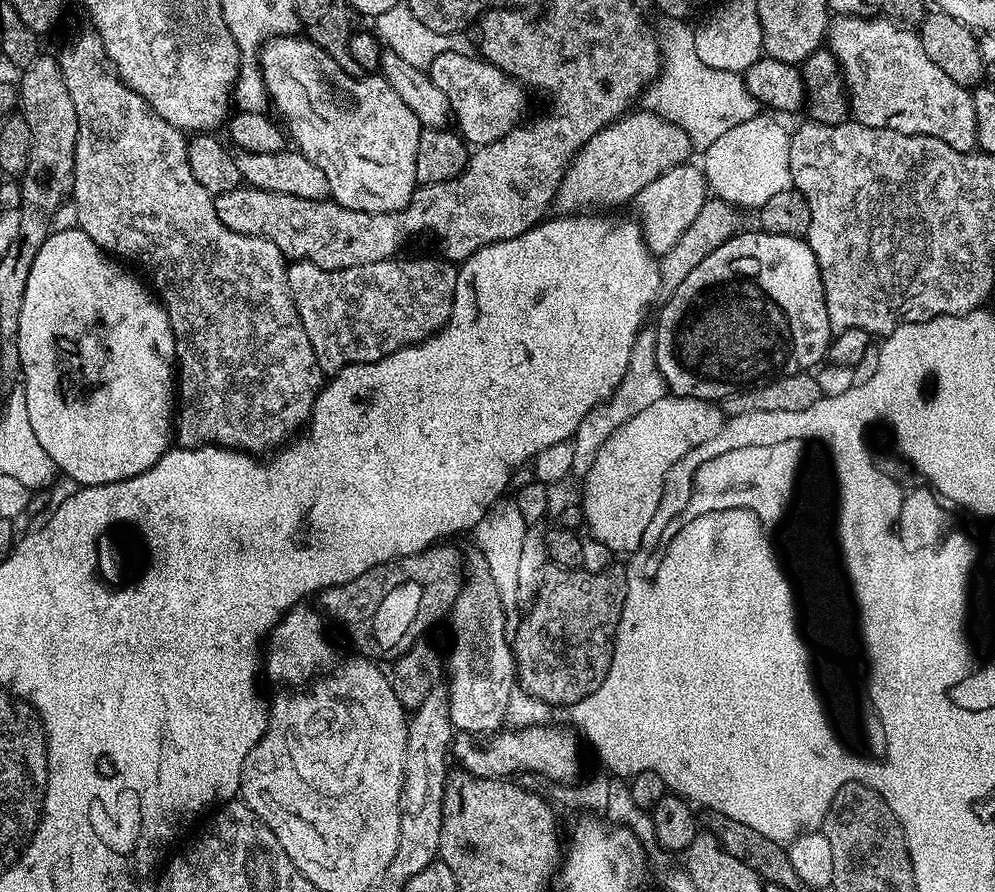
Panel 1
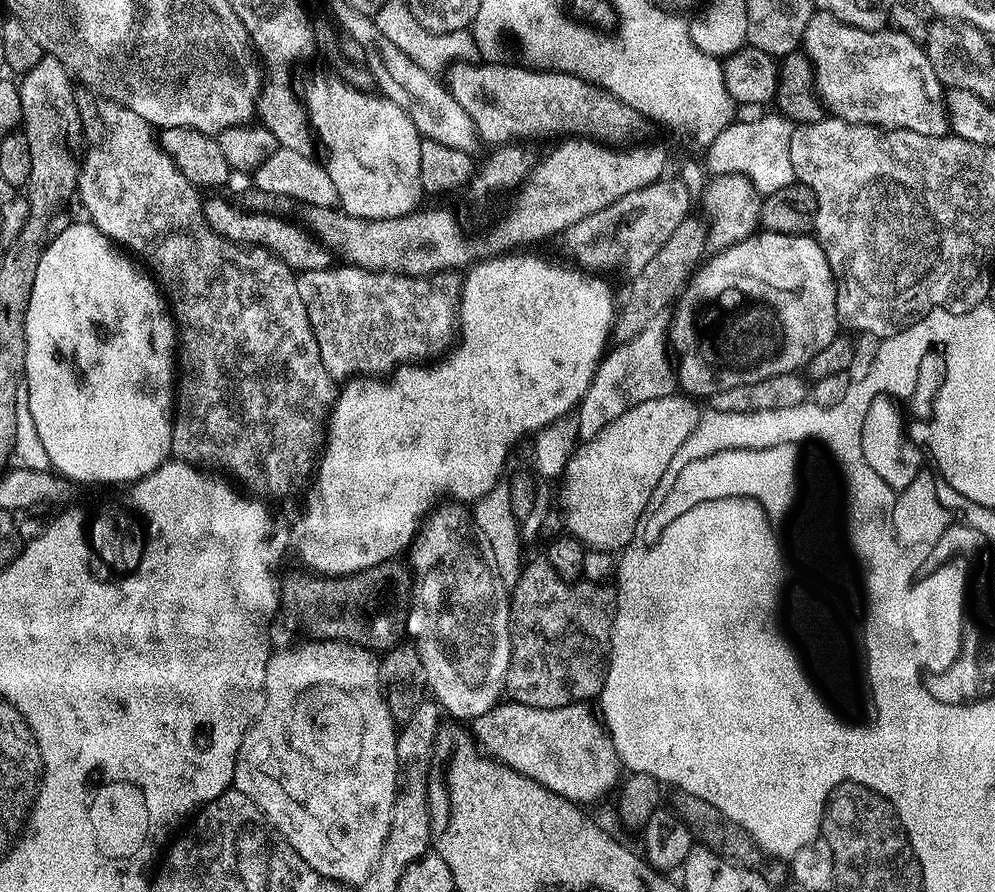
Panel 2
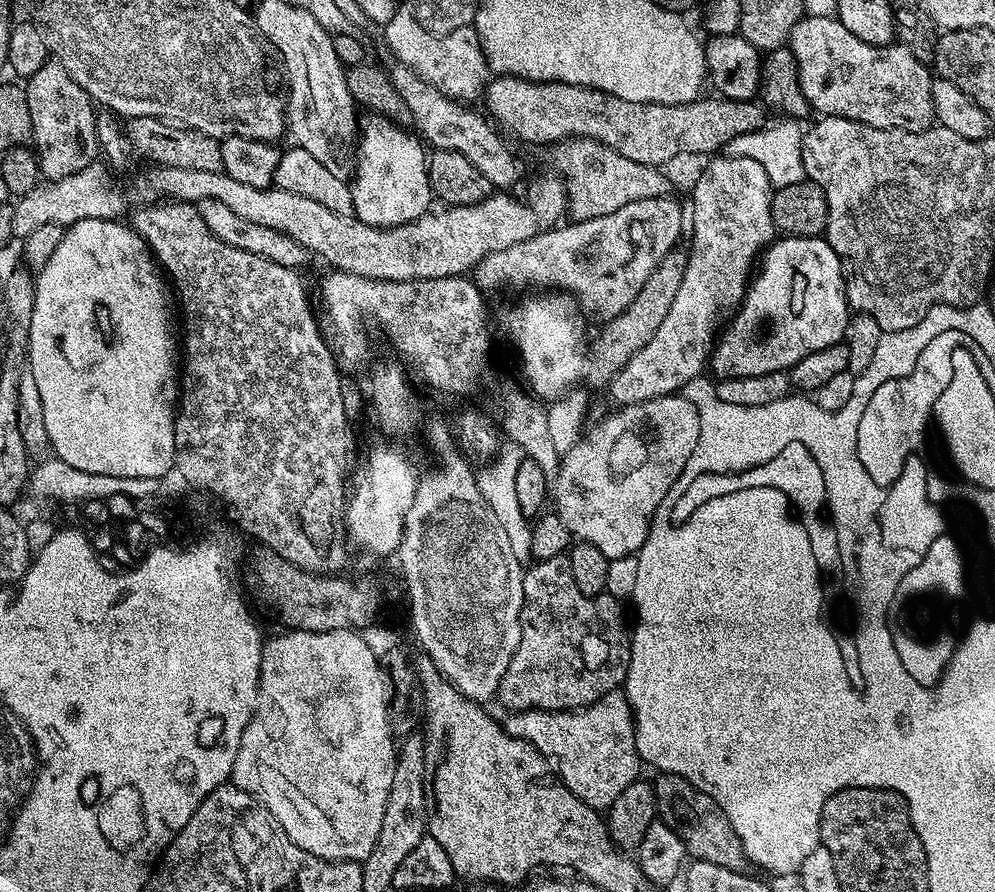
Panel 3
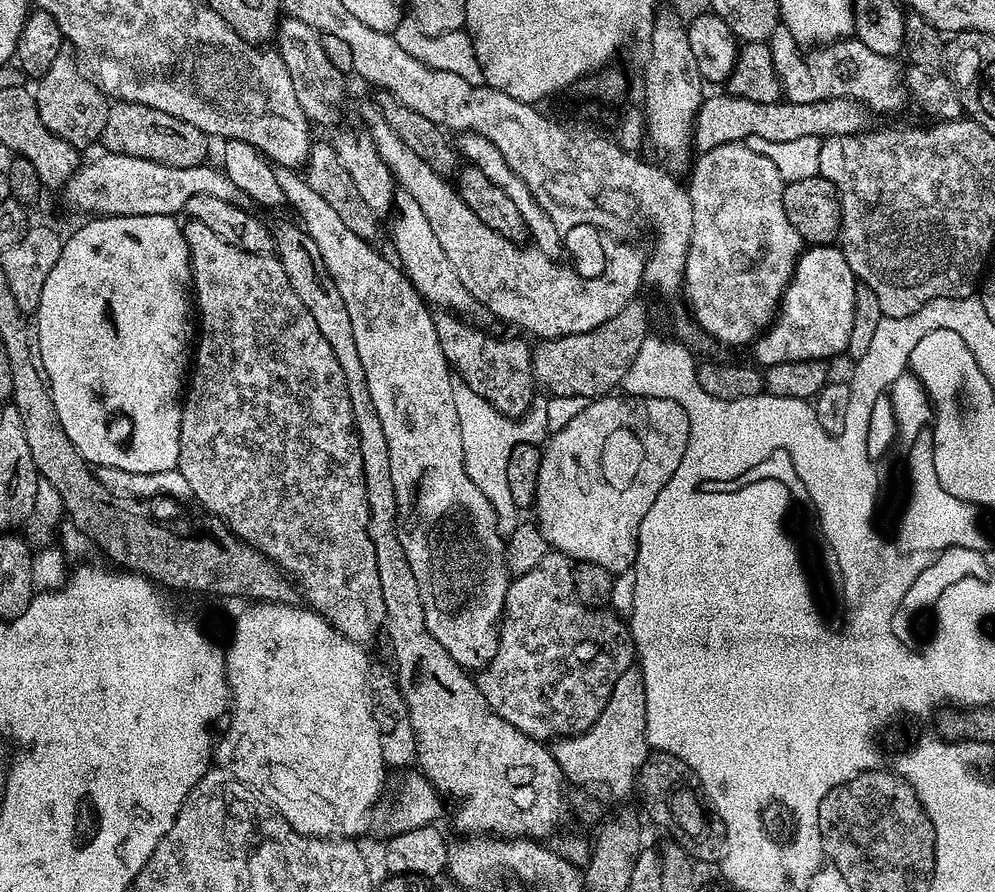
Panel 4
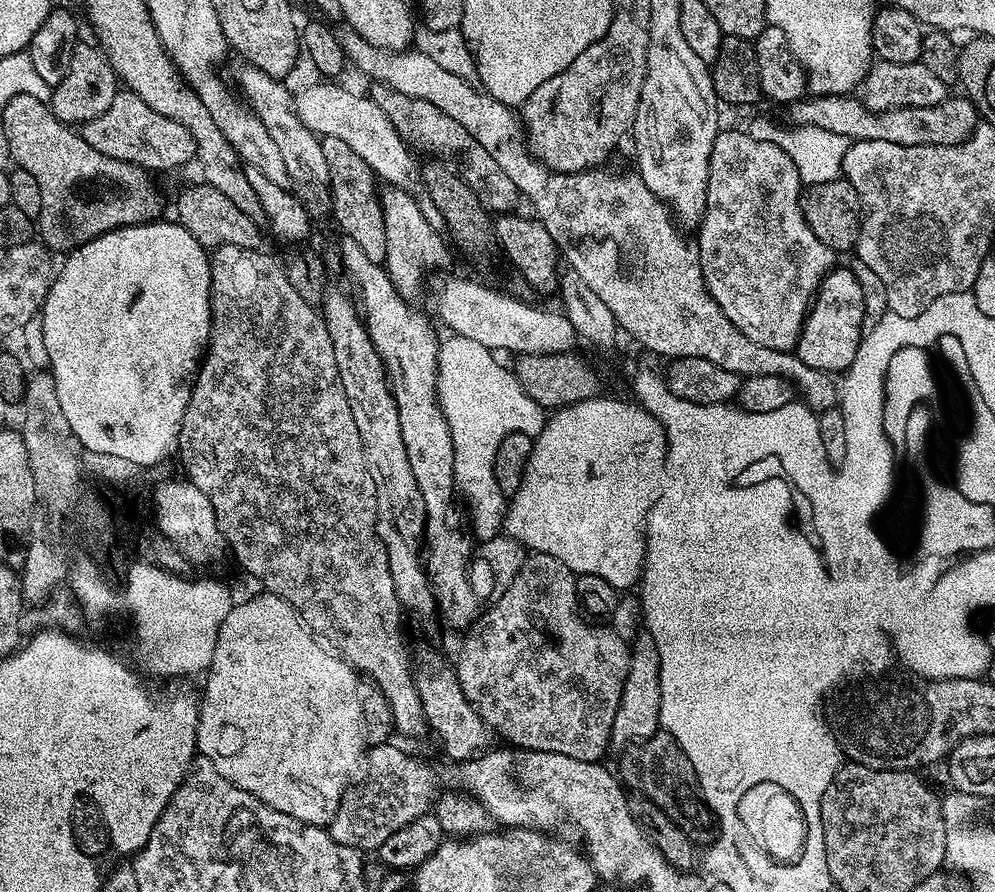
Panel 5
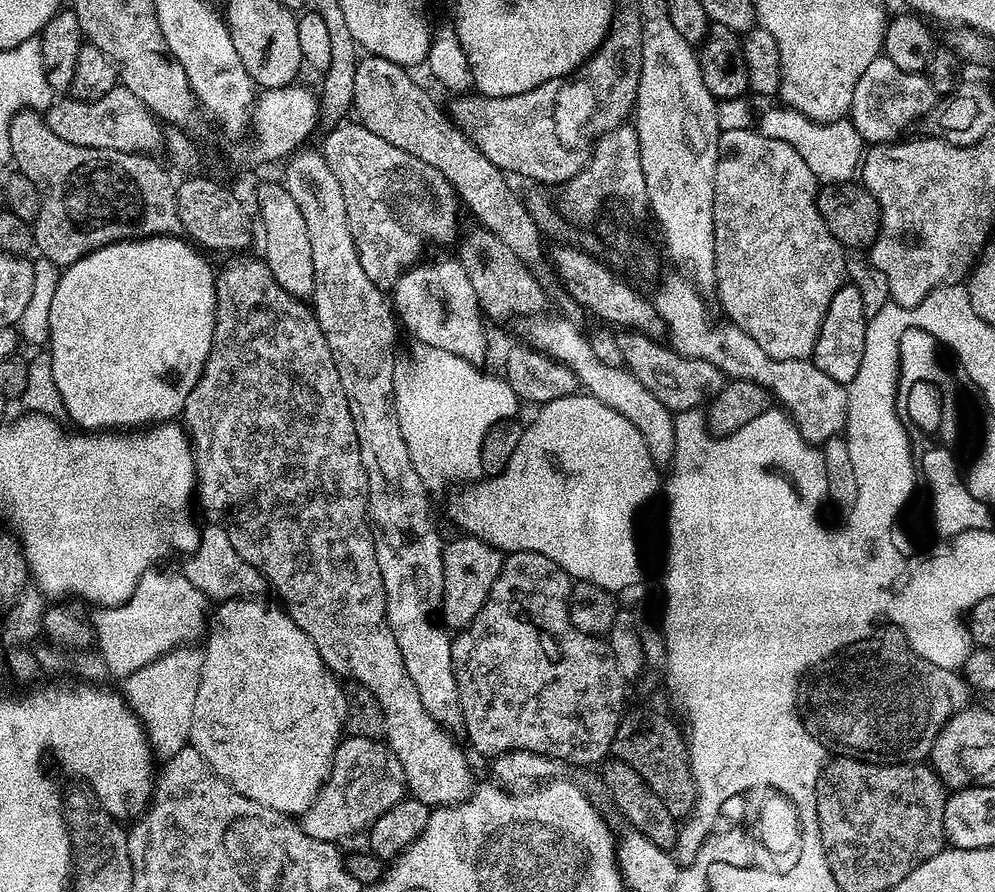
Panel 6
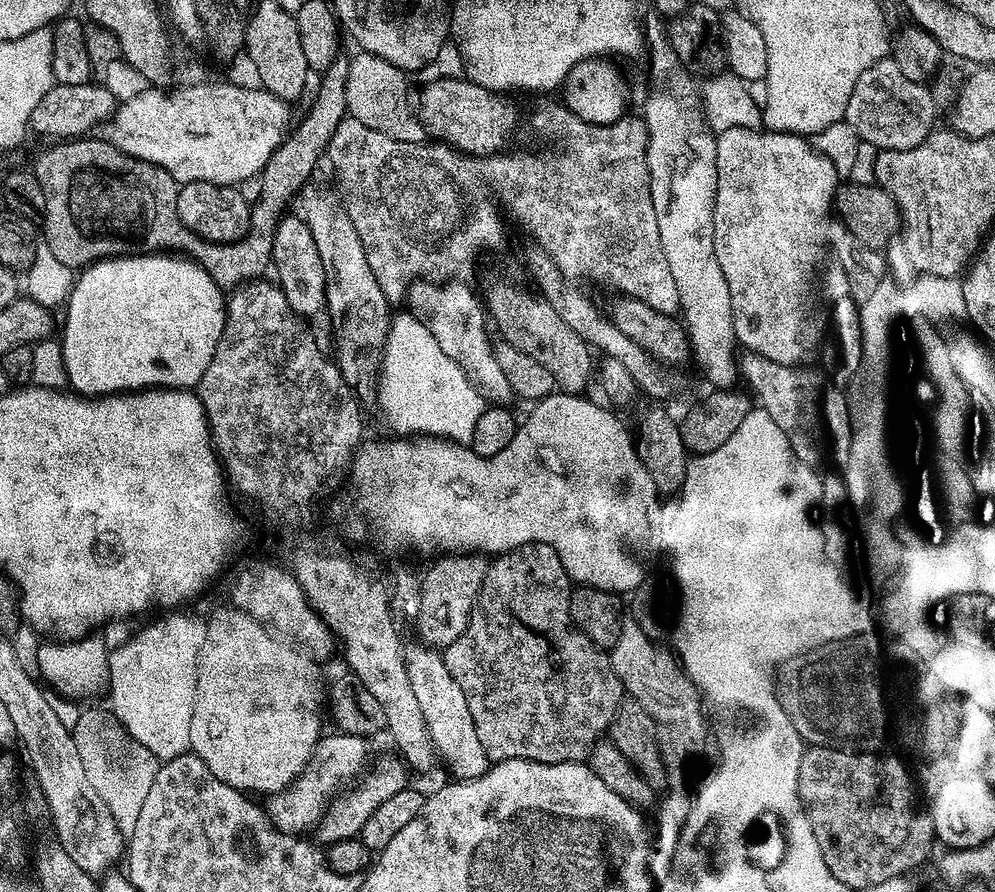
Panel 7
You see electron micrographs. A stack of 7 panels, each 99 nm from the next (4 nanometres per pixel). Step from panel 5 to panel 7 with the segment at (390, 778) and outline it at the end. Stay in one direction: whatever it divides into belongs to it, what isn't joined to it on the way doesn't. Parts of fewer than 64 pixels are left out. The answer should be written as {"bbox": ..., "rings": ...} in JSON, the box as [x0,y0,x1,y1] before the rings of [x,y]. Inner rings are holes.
{"bbox":[267,735,369,834],"rings":[[[325,735],[321,739],[315,756],[290,788],[267,797],[268,819],[281,832],[300,834],[303,833],[303,828],[311,829],[319,824],[324,809],[328,807],[333,797],[345,787],[343,784],[347,780],[354,779],[363,770],[364,763],[368,760],[369,741],[363,736],[335,735]]]}

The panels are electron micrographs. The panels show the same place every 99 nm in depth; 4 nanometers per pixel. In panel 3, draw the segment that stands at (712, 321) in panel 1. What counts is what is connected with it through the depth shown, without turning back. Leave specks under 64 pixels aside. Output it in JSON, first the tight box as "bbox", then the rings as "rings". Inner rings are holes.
{"bbox":[710,236,850,378],"rings":[[[784,236],[773,239],[765,247],[758,268],[759,271],[744,293],[744,299],[731,317],[733,320],[729,322],[728,329],[719,333],[710,353],[713,377],[754,378],[754,374],[788,372],[795,364],[802,362],[806,354],[826,350],[826,346],[834,346],[845,339],[850,309],[844,289],[844,272],[840,269],[838,254],[834,254],[827,239],[819,236]]]}

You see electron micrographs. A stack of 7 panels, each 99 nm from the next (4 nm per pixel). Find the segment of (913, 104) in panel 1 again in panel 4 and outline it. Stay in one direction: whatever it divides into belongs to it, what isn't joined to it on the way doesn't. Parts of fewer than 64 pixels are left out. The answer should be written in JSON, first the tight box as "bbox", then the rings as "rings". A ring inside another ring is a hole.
{"bbox":[766,26,910,113],"rings":[[[783,26],[775,28],[766,42],[770,46],[770,58],[774,58],[774,70],[778,70],[778,82],[783,99],[790,102],[822,102],[832,98],[850,98],[865,104],[869,113],[900,112],[910,97],[904,87],[904,72],[900,60],[891,56],[874,54],[855,38],[833,40],[832,43],[809,50],[799,44]]]}

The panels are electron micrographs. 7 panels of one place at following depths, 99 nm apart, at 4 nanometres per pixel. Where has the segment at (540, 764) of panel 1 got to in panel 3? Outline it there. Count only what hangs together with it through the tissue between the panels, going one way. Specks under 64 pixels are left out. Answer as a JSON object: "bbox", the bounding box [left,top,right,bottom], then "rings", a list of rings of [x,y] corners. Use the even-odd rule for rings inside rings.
{"bbox":[502,689,642,810],"rings":[[[621,689],[608,691],[585,708],[566,711],[511,711],[508,716],[502,724],[504,731],[539,750],[545,760],[553,764],[557,777],[563,784],[592,808],[606,810],[630,786],[630,782],[639,779],[641,775],[642,761],[637,752],[635,716],[628,697]]]}

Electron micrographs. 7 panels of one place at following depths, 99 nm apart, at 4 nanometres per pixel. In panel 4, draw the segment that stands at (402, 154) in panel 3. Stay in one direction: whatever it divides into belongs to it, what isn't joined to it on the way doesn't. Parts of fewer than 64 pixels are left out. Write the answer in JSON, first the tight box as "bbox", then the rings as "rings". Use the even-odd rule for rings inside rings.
{"bbox":[392,190,478,318],"rings":[[[403,190],[397,191],[392,218],[392,240],[400,255],[398,264],[408,281],[416,288],[416,293],[429,305],[437,304],[437,309],[472,318],[478,312],[476,299],[472,297],[470,290],[466,290],[466,286],[462,286],[458,274],[454,274],[454,266],[450,266],[450,258],[446,258],[442,246],[438,246],[438,238],[434,238],[434,230],[430,230],[430,222],[426,222],[426,214],[422,214],[418,202],[414,202],[414,198],[410,198],[410,194]]]}

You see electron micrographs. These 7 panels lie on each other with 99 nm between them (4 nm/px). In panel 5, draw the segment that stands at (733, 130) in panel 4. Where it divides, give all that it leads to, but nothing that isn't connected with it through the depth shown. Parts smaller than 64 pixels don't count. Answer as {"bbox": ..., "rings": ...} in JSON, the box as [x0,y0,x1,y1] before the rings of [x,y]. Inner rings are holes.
{"bbox":[790,94,978,146],"rings":[[[964,94],[949,95],[934,106],[906,106],[887,108],[884,112],[871,112],[859,98],[847,96],[817,96],[804,98],[791,105],[790,112],[797,125],[822,127],[836,134],[857,140],[898,142],[902,146],[934,146],[935,144],[960,144],[971,136],[978,123],[978,108]]]}

